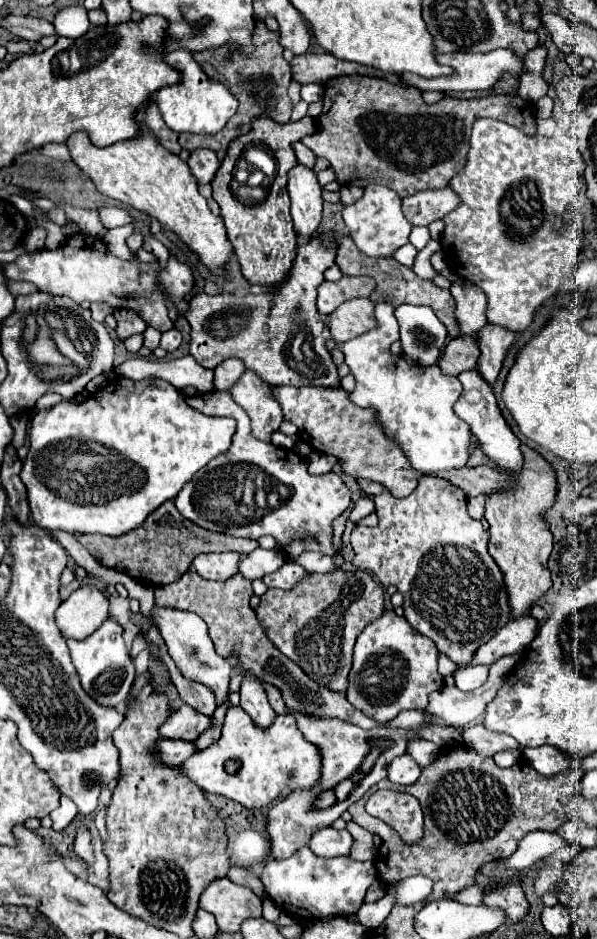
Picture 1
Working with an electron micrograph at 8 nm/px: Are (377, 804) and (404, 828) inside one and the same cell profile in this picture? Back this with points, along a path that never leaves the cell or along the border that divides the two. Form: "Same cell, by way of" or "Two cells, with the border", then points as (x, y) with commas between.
Same cell, by way of (394, 809)

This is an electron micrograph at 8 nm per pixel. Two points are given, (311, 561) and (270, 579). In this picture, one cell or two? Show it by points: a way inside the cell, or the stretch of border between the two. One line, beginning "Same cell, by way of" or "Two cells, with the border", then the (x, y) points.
Two cells, with the border (291, 559), (293, 562), (299, 564), (301, 568), (304, 568), (308, 573)

